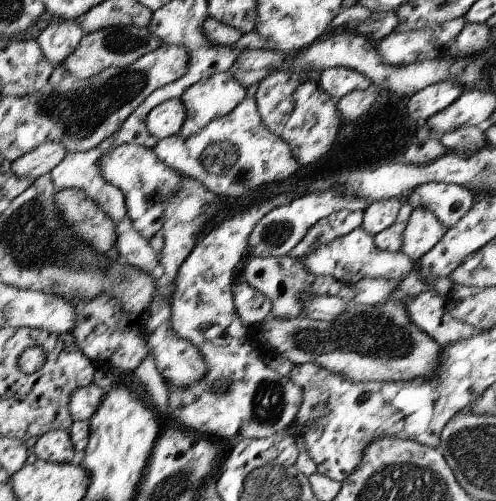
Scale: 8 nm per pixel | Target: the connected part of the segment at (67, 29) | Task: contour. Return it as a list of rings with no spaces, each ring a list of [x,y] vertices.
[[[57,19],[38,35],[36,42],[56,68],[63,67],[66,57],[77,49],[83,36],[81,26],[74,20]]]

